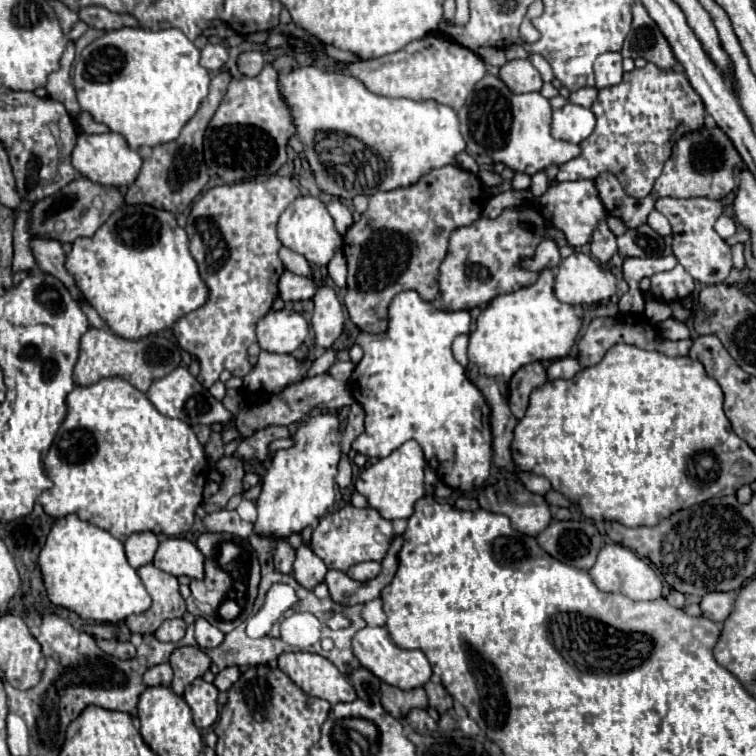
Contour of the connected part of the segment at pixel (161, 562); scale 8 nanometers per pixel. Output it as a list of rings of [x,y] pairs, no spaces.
[[[166,538],[160,542],[154,556],[154,566],[172,576],[202,578],[204,574],[202,552],[186,538]]]

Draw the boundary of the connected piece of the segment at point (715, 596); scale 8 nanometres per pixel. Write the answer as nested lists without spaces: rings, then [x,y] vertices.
[[[710,592],[700,600],[702,616],[722,624],[734,608],[734,592]]]

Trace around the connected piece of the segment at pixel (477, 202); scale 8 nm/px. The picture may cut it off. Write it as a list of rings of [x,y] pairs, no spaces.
[[[452,164],[430,170],[410,186],[372,194],[368,210],[344,234],[342,252],[346,256],[346,262],[350,258],[348,292],[344,306],[350,320],[368,334],[384,334],[388,330],[388,306],[396,294],[404,290],[416,290],[422,300],[432,302],[438,294],[438,266],[446,256],[450,232],[458,226],[468,226],[470,222],[474,222],[482,214],[482,208],[484,188],[478,176]]]

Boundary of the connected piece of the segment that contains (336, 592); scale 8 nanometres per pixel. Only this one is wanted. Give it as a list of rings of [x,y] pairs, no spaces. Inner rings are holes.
[[[398,536],[392,544],[390,544],[390,550],[382,562],[382,572],[374,578],[374,580],[368,580],[368,582],[356,582],[352,578],[348,578],[344,572],[338,572],[338,570],[330,570],[326,574],[326,584],[328,584],[328,590],[330,590],[330,598],[336,602],[336,604],[342,604],[342,606],[354,606],[354,604],[364,604],[364,602],[370,602],[374,598],[380,596],[382,588],[388,586],[396,574],[396,568],[398,568],[398,562],[396,562],[396,556],[398,556],[398,550],[402,546],[402,538]]]

